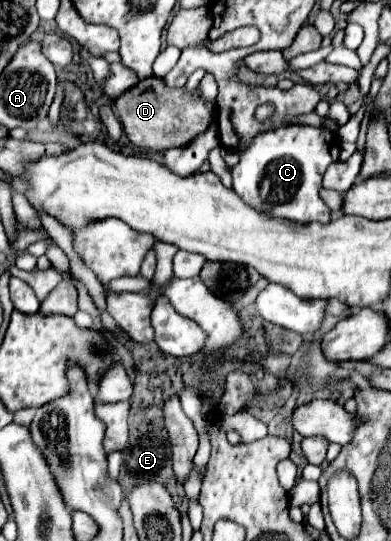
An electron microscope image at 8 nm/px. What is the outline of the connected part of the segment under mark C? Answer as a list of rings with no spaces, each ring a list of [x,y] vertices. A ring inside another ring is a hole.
[[[291,124],[277,130],[269,130],[241,152],[241,160],[231,168],[233,190],[239,198],[259,212],[267,212],[273,218],[285,218],[291,222],[327,224],[331,212],[319,196],[321,178],[331,162],[339,158],[339,140],[333,132],[303,124]]]

